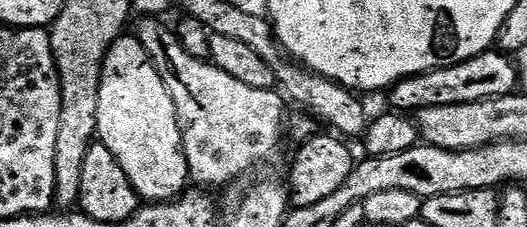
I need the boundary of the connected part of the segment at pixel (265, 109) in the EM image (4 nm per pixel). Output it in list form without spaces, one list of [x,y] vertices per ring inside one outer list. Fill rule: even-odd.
[[[148,18],[141,24],[138,37],[174,100],[176,115],[180,117],[188,173],[193,183],[204,188],[224,186],[275,156],[276,149],[280,146],[280,137],[283,134],[285,137],[286,134],[286,114],[284,118],[286,102],[275,89],[250,88],[250,84],[234,80],[234,76],[222,72],[211,61],[195,58],[183,47],[177,31],[172,28],[167,30],[156,18]]]

